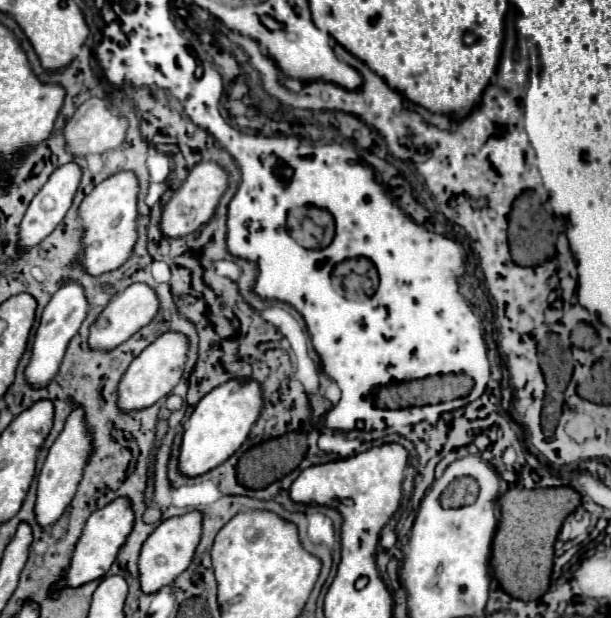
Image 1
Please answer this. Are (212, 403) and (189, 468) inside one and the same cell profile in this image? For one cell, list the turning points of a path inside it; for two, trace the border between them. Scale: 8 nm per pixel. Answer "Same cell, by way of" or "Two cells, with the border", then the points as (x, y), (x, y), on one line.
Same cell, by way of (197, 458)

